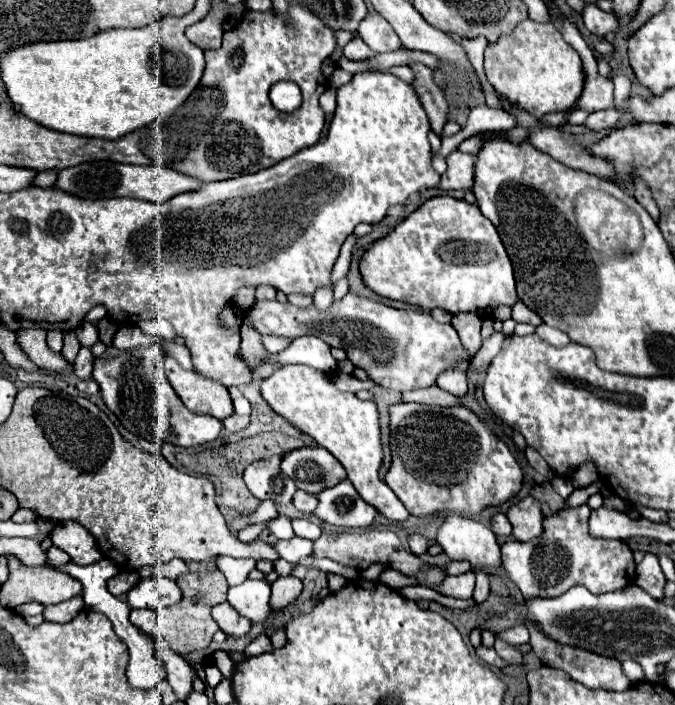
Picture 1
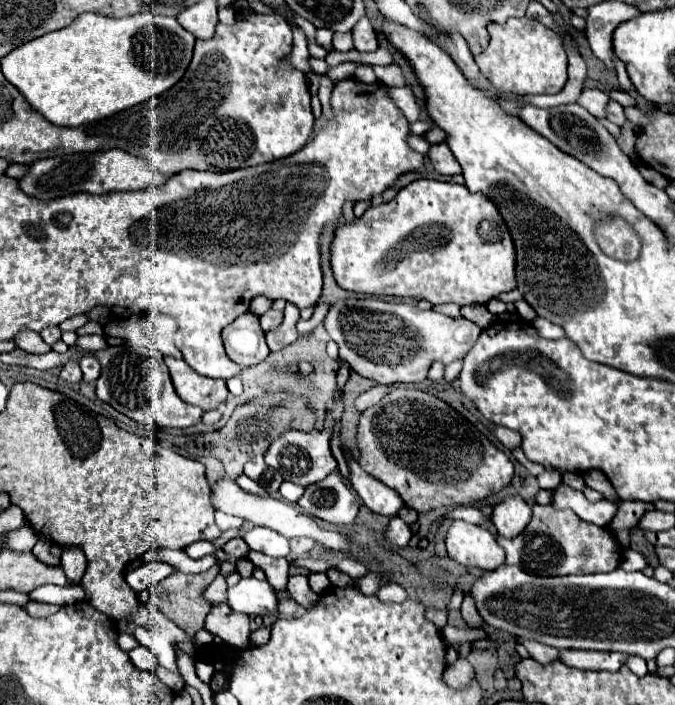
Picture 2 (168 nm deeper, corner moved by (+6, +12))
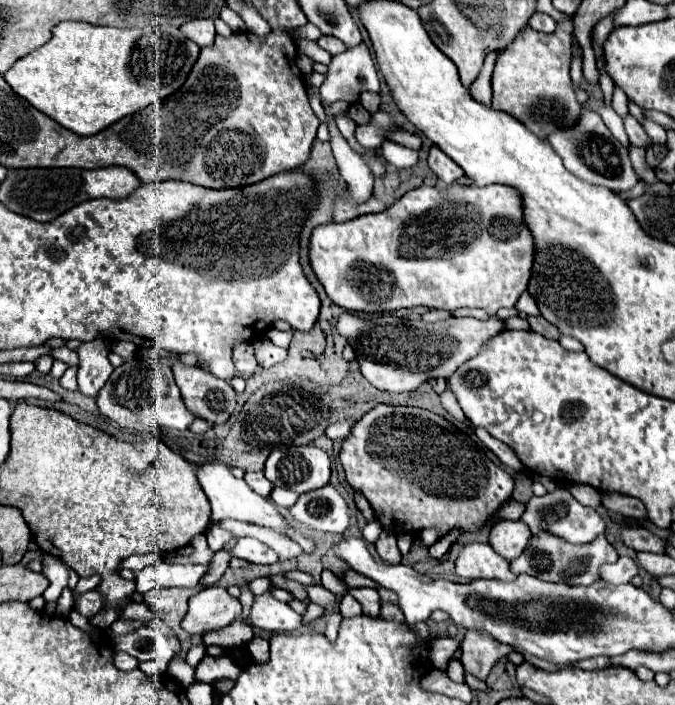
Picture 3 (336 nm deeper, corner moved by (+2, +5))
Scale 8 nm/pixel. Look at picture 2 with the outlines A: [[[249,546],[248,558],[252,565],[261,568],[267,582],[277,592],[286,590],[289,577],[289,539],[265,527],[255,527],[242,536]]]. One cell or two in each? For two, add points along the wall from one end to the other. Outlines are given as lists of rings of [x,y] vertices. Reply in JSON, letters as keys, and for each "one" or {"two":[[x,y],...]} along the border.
{"A":{"two":[[249,550],[257,549],[270,556],[286,556],[289,558]]}}

